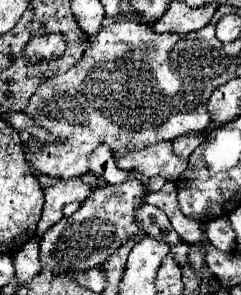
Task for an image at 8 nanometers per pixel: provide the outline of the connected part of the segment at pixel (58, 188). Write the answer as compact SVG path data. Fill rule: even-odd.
M70 178L70 180L58 180L56 184L44 188L44 196L46 196L46 204L44 204L44 212L42 218L38 222L38 236L44 236L46 230L50 226L54 226L56 222L60 222L64 218L62 208L70 202L84 202L90 196L92 188L88 182L84 182L84 178Z

